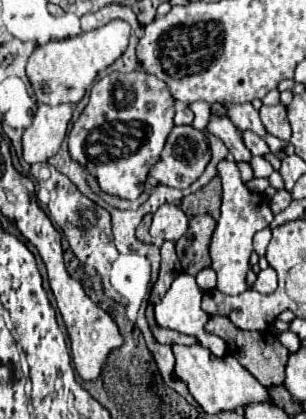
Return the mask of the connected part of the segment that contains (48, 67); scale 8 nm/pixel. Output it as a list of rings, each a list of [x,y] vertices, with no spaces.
[[[109,22],[103,28],[83,32],[69,40],[47,42],[45,46],[37,46],[27,62],[27,78],[33,86],[37,102],[59,106],[59,104],[75,104],[85,96],[85,90],[91,86],[95,76],[111,66],[129,44],[131,28],[127,22]]]

